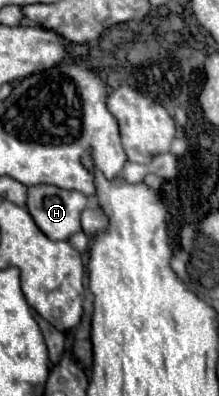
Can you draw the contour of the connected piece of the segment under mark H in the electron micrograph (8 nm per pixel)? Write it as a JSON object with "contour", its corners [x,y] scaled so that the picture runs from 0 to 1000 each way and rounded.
{"contour":[[[174,467],[128,477],[137,543],[219,604],[311,604],[374,583],[365,543],[402,523],[402,497],[356,482],[292,482],[247,467]]]}

